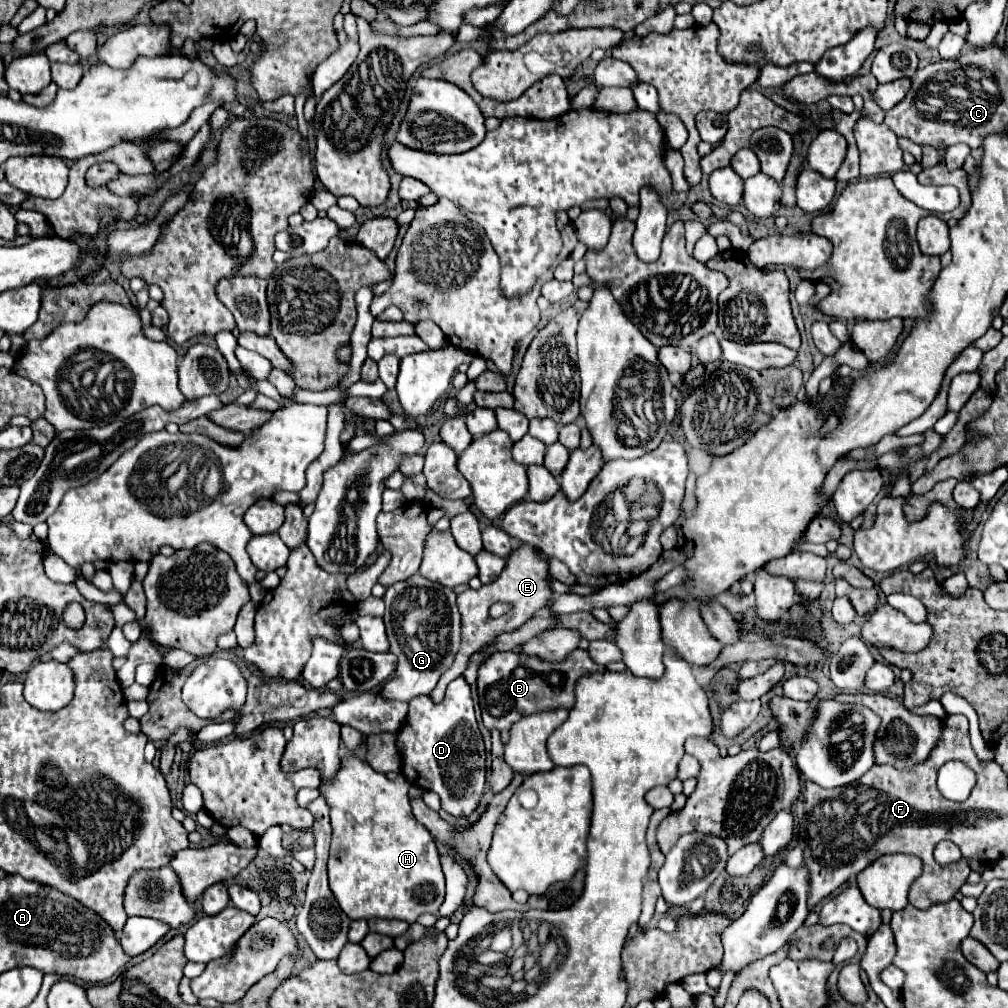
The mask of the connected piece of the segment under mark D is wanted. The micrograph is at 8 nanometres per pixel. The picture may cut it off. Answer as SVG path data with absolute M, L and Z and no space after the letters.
M464 677L448 683L440 703L434 703L430 695L412 699L396 743L402 757L402 775L410 785L438 793L442 809L450 815L470 815L476 809L486 783L486 751L474 717L472 691Z

